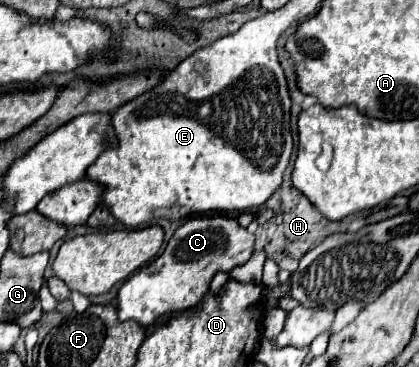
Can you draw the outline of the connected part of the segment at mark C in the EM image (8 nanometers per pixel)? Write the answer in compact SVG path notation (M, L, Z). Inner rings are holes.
M196 216L186 220L174 236L168 240L162 256L132 274L116 296L118 320L134 320L142 328L154 324L162 314L186 310L196 306L216 272L228 272L238 264L244 264L254 252L254 234L228 216Z

